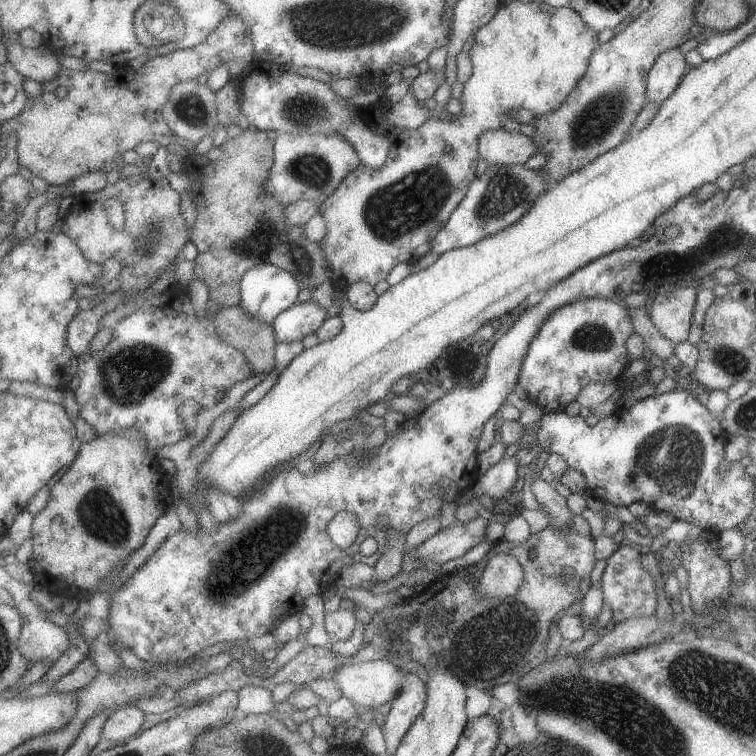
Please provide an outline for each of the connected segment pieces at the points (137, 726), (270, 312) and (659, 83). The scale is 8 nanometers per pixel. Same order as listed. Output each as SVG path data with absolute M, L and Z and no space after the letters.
M131 705L113 712L103 728L105 742L120 744L129 741L141 730L145 714L141 708Z
M263 263L251 268L242 279L241 308L247 310L249 316L257 318L259 322L272 324L272 322L287 309L290 309L299 301L302 286L292 272L282 269L280 266Z
M679 45L671 50L661 52L653 66L647 73L645 85L646 102L655 102L661 104L665 98L673 92L673 89L679 84L683 72L685 72L685 58L681 53Z

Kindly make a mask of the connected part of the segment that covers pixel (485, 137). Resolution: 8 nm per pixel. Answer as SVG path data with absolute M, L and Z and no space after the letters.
M496 130L483 132L480 142L480 158L488 165L521 165L535 153L535 144L528 136Z

